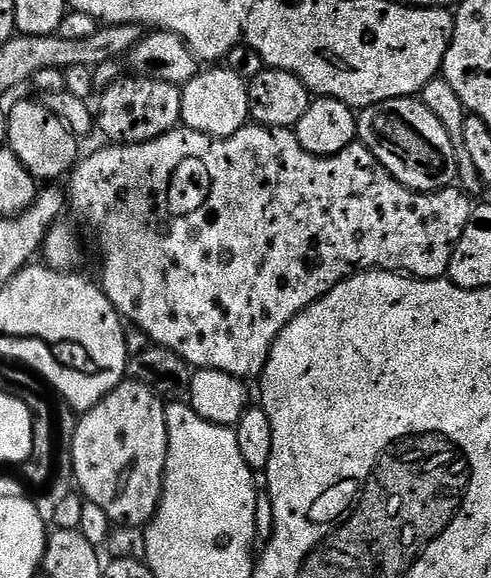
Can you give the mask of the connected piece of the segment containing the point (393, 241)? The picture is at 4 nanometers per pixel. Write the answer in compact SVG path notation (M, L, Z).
M247 124L243 126L240 132L236 132L227 138L213 138L207 134L201 134L195 130L187 130L185 128L175 128L168 131L164 136L160 136L156 140L148 140L140 144L132 144L131 146L115 146L113 144L103 145L103 150L98 150L95 154L90 154L81 159L75 165L72 173L69 175L68 183L68 206L71 211L75 210L80 217L86 221L86 226L92 233L98 237L98 250L106 257L106 263L102 266L102 282L100 288L106 293L107 300L118 311L119 315L127 323L135 322L136 325L142 326L144 333L150 337L149 341L155 346L163 346L169 350L174 350L180 355L191 368L199 370L219 370L220 372L228 372L232 376L243 380L257 379L261 375L262 370L266 366L268 356L272 352L272 344L280 336L280 332L287 324L301 312L307 310L312 303L320 300L328 292L332 292L332 288L336 288L336 284L340 284L346 278L351 278L354 274L361 274L364 270L392 270L396 274L405 274L411 278L441 278L449 271L450 257L456 248L456 244L460 240L460 236L464 232L464 228L470 219L472 209L471 195L467 194L461 188L447 188L444 190L436 190L433 192L419 192L417 190L409 190L407 186L401 186L391 174L380 164L380 160L376 160L376 156L372 156L372 152L368 147L361 144L355 144L344 148L344 152L340 152L331 158L317 158L315 154L309 154L300 144L300 140L294 134L293 129L276 130L259 126L257 124Z

